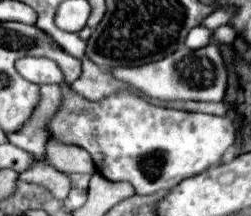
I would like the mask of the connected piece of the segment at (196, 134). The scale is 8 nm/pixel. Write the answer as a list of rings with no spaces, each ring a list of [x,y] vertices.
[[[20,58],[16,70],[26,80],[62,86],[64,100],[60,112],[52,118],[50,136],[88,150],[104,178],[130,182],[136,188],[136,194],[172,190],[184,178],[196,176],[218,164],[222,154],[234,144],[234,124],[228,118],[152,106],[128,90],[120,90],[100,102],[88,102],[72,92],[64,82],[60,68],[46,58]]]

